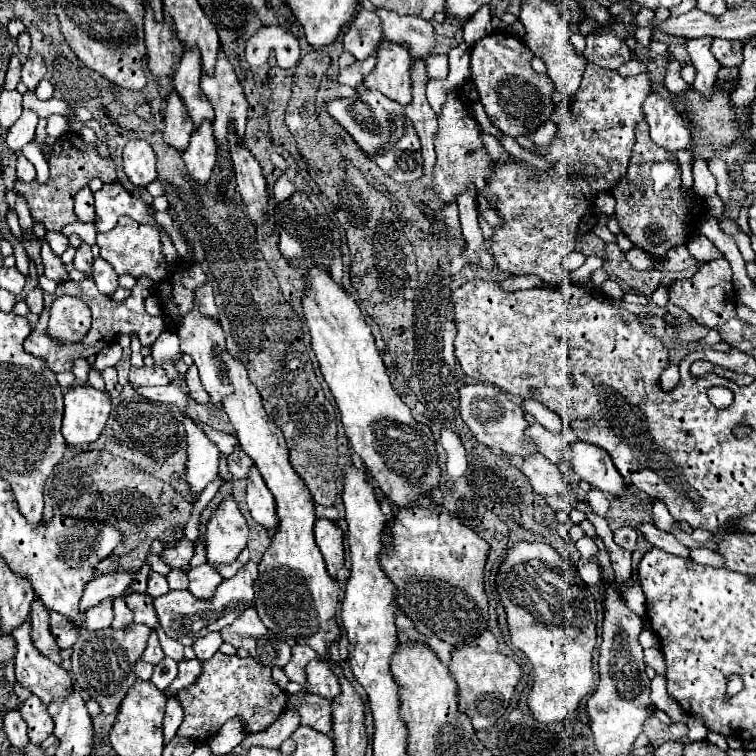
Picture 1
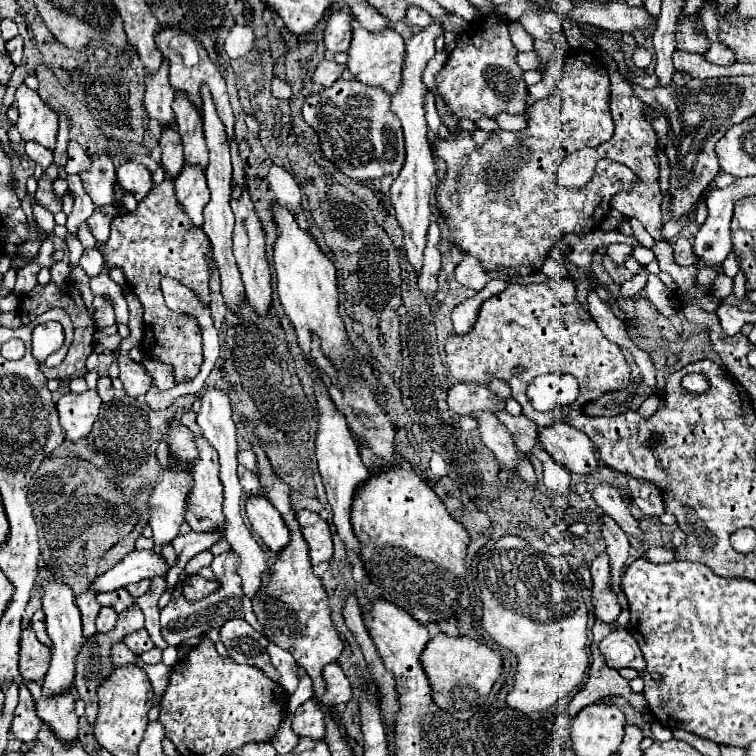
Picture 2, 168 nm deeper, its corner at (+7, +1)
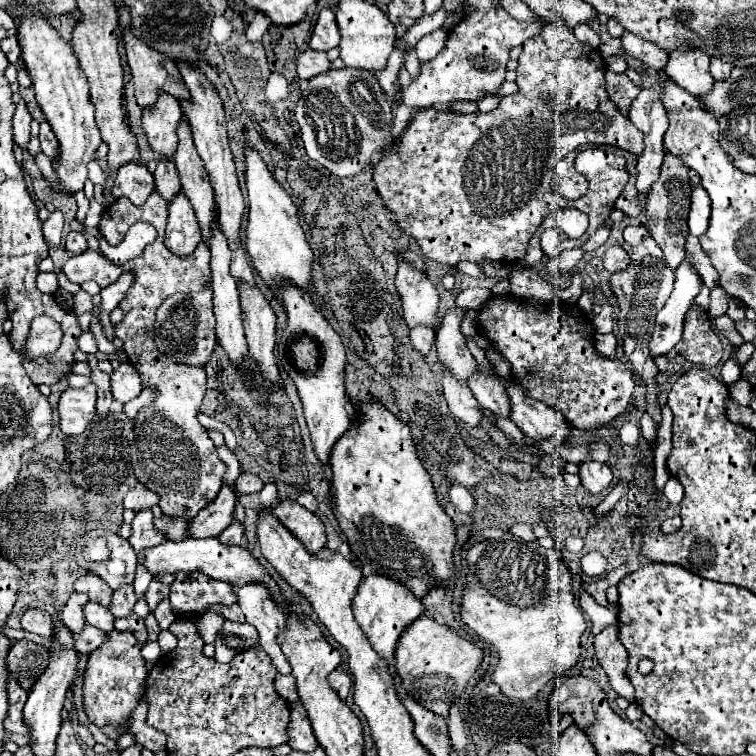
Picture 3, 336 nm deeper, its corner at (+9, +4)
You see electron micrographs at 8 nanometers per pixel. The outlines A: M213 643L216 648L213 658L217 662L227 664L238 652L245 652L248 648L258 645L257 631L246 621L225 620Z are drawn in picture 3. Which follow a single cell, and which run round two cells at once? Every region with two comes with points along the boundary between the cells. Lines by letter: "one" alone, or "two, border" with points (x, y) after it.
A: one

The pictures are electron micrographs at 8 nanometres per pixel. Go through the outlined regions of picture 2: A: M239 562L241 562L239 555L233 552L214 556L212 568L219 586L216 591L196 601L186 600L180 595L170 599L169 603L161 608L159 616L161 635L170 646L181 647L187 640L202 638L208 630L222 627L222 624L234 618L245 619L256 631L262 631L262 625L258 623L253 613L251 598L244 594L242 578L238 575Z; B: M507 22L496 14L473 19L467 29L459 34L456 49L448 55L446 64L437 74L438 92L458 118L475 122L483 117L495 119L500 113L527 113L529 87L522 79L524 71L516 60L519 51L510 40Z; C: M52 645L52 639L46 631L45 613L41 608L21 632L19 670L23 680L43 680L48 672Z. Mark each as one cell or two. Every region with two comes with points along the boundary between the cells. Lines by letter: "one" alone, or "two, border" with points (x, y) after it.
A: one
B: one
C: two, border (30, 625), (35, 636), (50, 648)

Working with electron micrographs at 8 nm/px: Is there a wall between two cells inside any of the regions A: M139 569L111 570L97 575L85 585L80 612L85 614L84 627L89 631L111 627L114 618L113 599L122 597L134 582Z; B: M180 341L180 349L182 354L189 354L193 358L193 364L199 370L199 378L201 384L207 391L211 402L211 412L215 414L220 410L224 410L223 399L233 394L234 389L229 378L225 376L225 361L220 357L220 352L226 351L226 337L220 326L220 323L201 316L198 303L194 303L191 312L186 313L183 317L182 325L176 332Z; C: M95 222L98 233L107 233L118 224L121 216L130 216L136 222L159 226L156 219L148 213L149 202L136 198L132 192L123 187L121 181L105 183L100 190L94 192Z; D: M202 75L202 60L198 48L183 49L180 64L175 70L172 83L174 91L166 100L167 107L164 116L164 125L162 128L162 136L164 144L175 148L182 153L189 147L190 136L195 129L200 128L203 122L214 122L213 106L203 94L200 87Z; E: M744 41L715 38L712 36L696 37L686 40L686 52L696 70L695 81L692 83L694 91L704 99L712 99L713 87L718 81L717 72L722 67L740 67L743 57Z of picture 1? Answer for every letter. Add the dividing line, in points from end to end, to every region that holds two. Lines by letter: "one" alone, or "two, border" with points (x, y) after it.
A: two, border (112, 599), (102, 599), (84, 613)
B: one
C: one
D: two, border (173, 91), (178, 95), (189, 119), (196, 128)
E: two, border (713, 39), (709, 49), (722, 66)

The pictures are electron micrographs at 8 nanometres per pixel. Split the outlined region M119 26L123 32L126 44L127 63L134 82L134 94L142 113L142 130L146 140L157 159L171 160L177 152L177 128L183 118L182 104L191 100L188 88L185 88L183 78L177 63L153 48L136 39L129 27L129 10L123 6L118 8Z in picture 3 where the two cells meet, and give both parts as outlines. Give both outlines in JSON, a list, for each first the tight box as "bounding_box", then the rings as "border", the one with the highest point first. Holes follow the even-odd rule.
[{"bounding_box":[118,6,190,111],"border":[[[120,6],[118,11],[119,26],[123,32],[123,40],[125,40],[126,44],[126,56],[128,56],[127,63],[134,82],[134,94],[141,111],[151,111],[151,109],[154,109],[155,104],[158,103],[159,97],[162,94],[172,96],[173,99],[177,100],[177,103],[183,104],[183,102],[190,101],[190,93],[188,88],[185,88],[177,63],[174,63],[173,60],[165,56],[165,54],[148,47],[148,45],[144,44],[143,40],[136,39],[129,27],[129,10]]]},{"bounding_box":[142,94,181,160],"border":[[[162,94],[154,109],[142,113],[142,130],[157,159],[171,160],[177,152],[181,107],[172,96]]]}]

